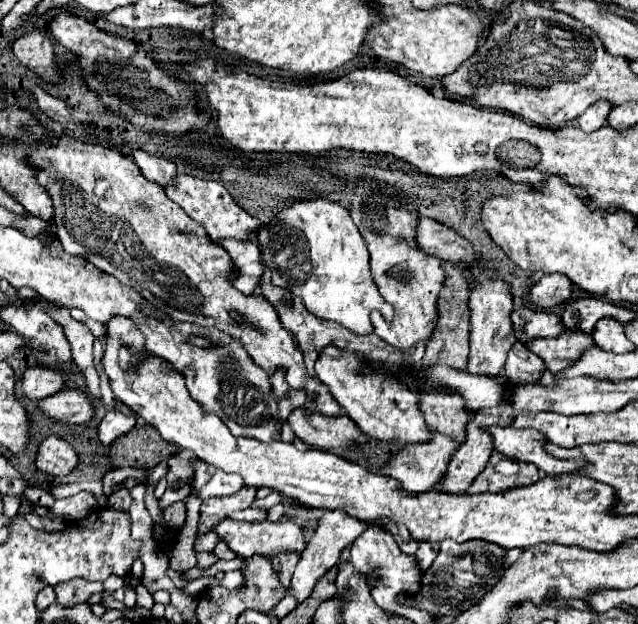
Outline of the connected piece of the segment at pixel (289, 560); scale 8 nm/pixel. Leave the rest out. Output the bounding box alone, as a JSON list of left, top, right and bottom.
[273,554,299,588]

